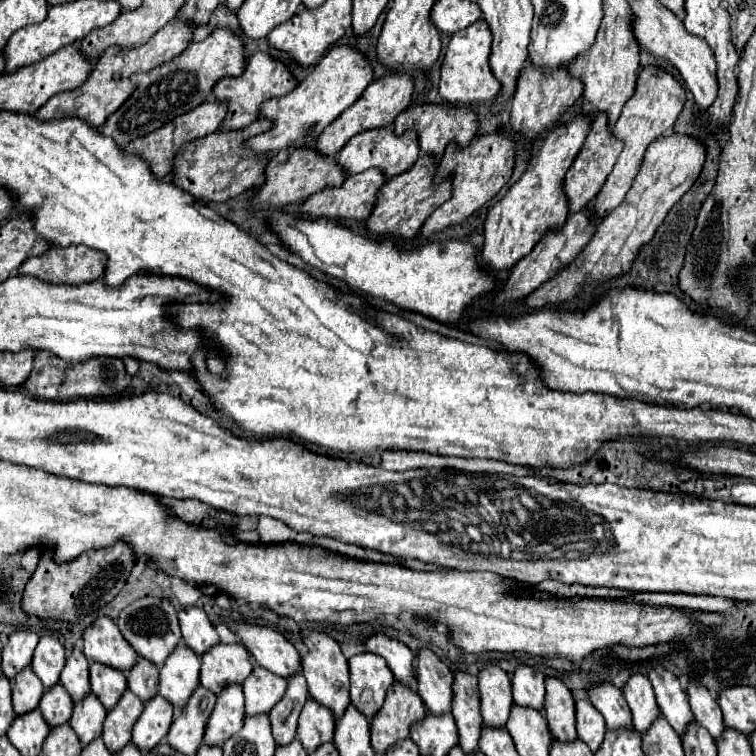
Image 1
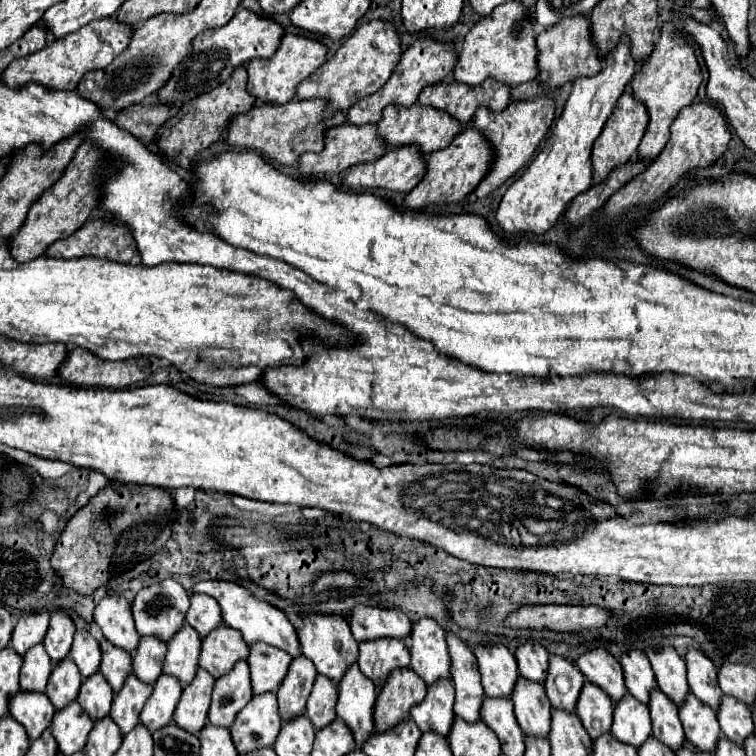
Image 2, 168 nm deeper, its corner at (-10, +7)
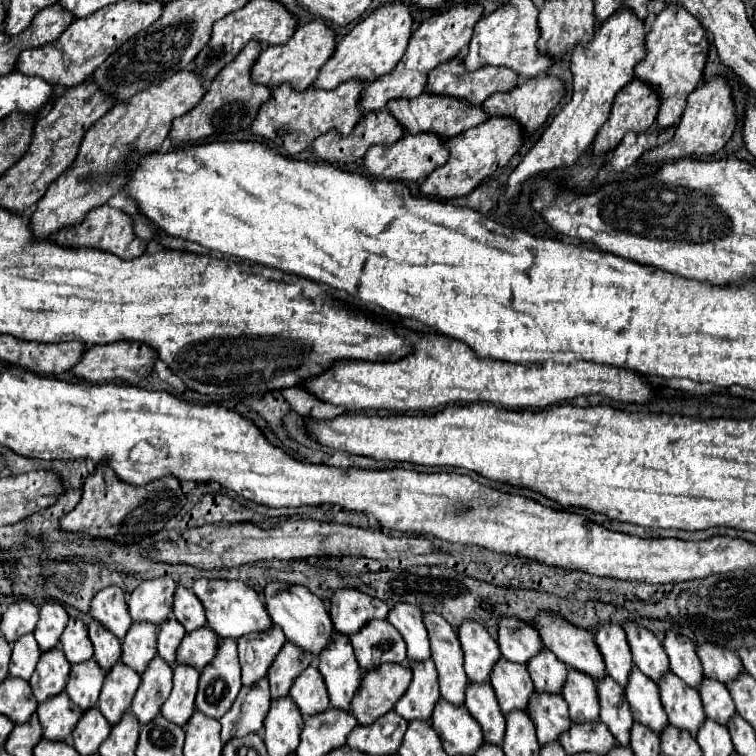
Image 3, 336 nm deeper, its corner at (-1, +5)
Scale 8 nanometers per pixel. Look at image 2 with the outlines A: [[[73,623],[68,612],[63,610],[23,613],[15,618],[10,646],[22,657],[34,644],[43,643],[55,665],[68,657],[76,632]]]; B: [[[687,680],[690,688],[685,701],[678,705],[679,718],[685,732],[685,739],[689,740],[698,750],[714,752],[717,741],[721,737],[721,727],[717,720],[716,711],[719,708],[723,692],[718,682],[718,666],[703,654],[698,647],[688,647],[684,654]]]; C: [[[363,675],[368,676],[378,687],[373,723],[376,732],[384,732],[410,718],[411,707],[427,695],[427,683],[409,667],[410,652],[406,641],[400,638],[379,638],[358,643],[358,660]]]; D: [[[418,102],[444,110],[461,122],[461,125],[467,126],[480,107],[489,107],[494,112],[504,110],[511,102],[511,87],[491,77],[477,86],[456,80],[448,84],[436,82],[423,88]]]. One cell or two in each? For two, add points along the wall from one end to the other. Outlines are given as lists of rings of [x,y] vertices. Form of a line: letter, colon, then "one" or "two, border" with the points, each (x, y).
A: two, border (50, 613), (48, 627), (42, 642)
B: two, border (690, 693), (694, 693), (712, 709), (716, 710)
C: two, border (408, 667), (396, 667), (384, 679), (379, 688)
D: one

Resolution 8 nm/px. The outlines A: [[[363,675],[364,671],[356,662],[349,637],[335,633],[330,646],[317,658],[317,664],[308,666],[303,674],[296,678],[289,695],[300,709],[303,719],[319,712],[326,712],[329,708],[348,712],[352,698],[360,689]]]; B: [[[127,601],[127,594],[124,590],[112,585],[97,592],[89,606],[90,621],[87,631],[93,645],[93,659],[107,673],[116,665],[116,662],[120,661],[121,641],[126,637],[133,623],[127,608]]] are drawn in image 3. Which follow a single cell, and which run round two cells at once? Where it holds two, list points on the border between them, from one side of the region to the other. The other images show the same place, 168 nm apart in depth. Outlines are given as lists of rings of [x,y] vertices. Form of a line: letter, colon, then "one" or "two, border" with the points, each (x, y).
A: two, border (317, 664), (316, 667), (323, 677), (331, 707)
B: two, border (90, 619), (95, 619), (120, 641)

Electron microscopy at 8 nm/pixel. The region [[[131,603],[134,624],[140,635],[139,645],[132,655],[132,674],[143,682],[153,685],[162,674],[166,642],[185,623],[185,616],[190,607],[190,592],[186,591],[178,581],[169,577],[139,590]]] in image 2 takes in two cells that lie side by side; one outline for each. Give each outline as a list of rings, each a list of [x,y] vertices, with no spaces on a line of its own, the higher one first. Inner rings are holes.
[[[169,577],[139,590],[131,603],[134,624],[140,637],[157,636],[166,643],[185,623],[185,616],[190,607],[190,592]]]
[[[142,636],[132,655],[132,674],[149,684],[162,674],[167,644],[157,636]]]

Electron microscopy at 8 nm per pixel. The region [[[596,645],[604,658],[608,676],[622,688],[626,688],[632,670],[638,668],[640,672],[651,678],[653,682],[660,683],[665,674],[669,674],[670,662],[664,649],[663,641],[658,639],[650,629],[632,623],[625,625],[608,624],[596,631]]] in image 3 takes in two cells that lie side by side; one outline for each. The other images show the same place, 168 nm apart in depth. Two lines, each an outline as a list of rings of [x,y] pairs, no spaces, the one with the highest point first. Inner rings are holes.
[[[606,623],[596,631],[595,639],[606,664],[607,675],[626,688],[635,665],[623,625]]]
[[[632,623],[623,625],[631,648],[635,668],[660,683],[665,674],[669,674],[670,662],[664,649],[663,641],[650,629]]]

